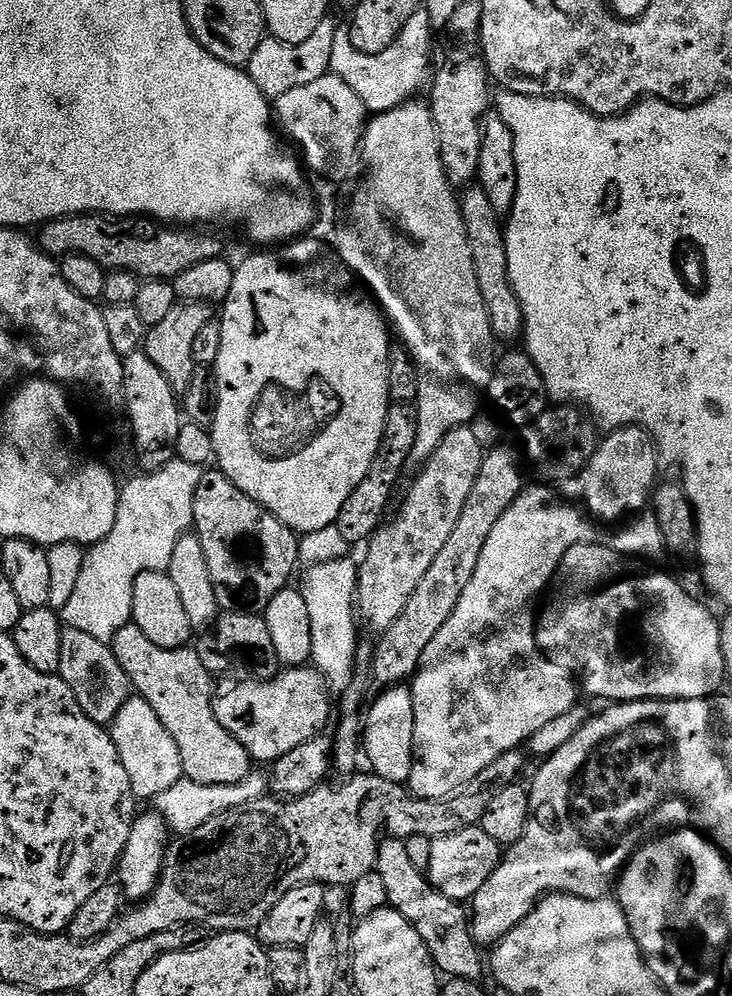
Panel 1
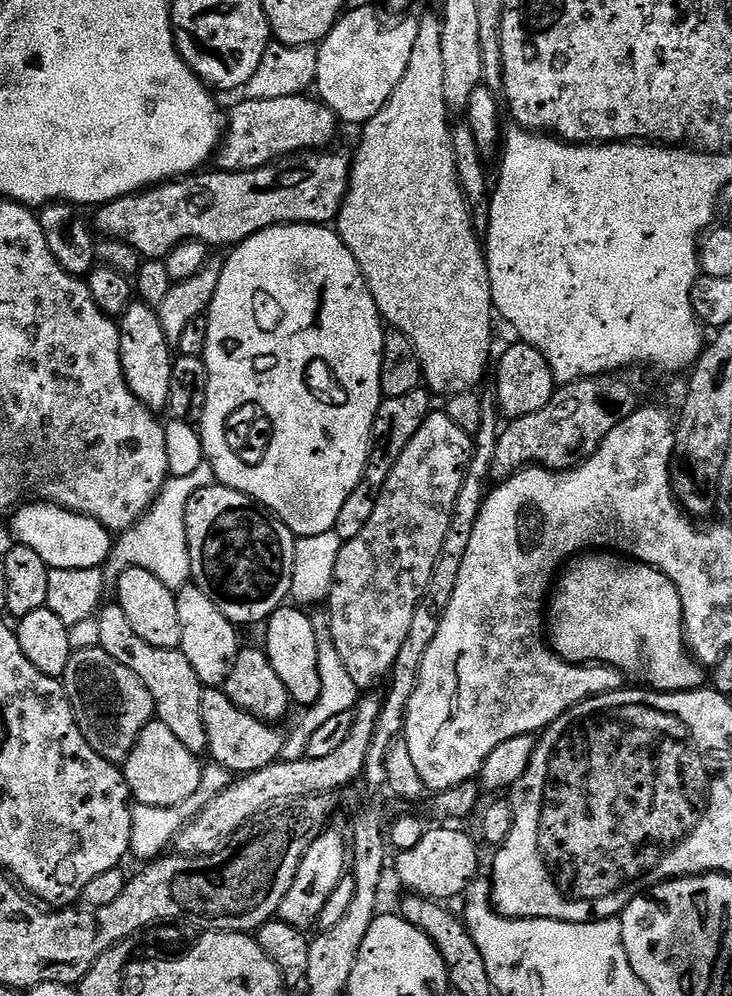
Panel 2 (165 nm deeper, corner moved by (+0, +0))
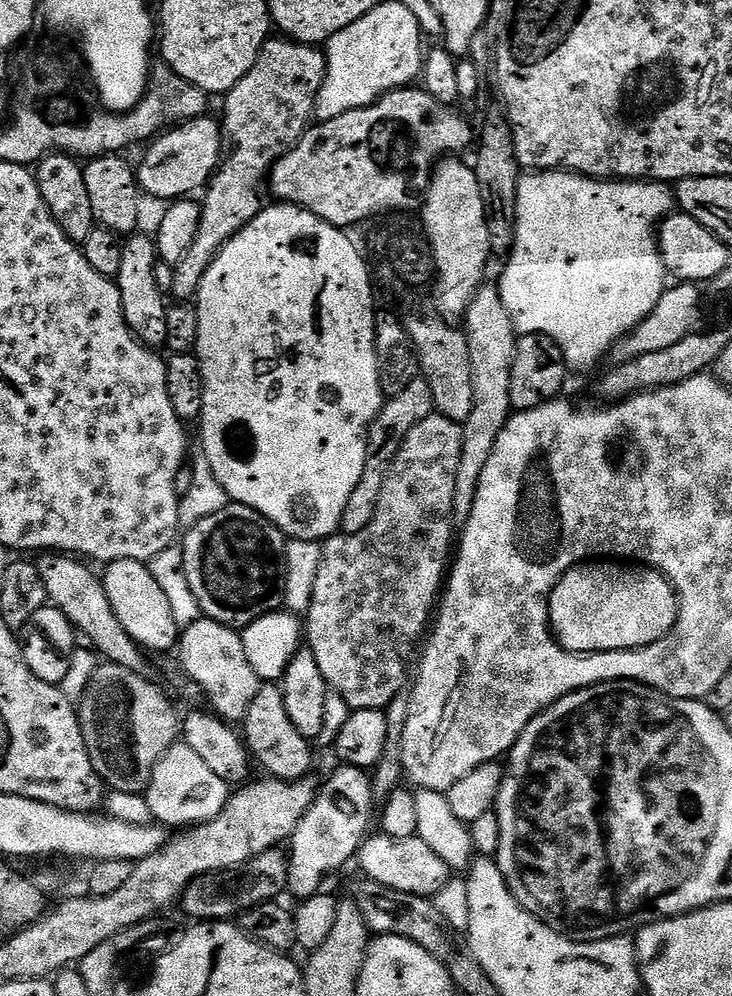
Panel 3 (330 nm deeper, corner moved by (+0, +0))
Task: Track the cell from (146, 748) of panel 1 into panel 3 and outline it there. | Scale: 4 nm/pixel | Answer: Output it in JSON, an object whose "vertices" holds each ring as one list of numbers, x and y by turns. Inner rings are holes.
{"vertices":[[177,742,170,750,166,750,158,766,154,766,146,799,155,823,180,830,185,826,213,820,226,806,229,795,230,785,218,778,218,774,214,774,214,770,210,770,210,766,206,766,206,762,202,762,201,756,194,754,188,744]]}

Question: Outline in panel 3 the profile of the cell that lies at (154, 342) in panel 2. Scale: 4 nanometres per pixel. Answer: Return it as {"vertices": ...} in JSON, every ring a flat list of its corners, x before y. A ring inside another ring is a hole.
{"vertices":[[133,234,123,241,122,267,119,268,114,279,122,294,122,314,126,318,126,326,130,326,130,330,143,344,164,346,166,345,166,314,170,304,154,278,154,266,158,262,156,241,151,235,140,235]]}

